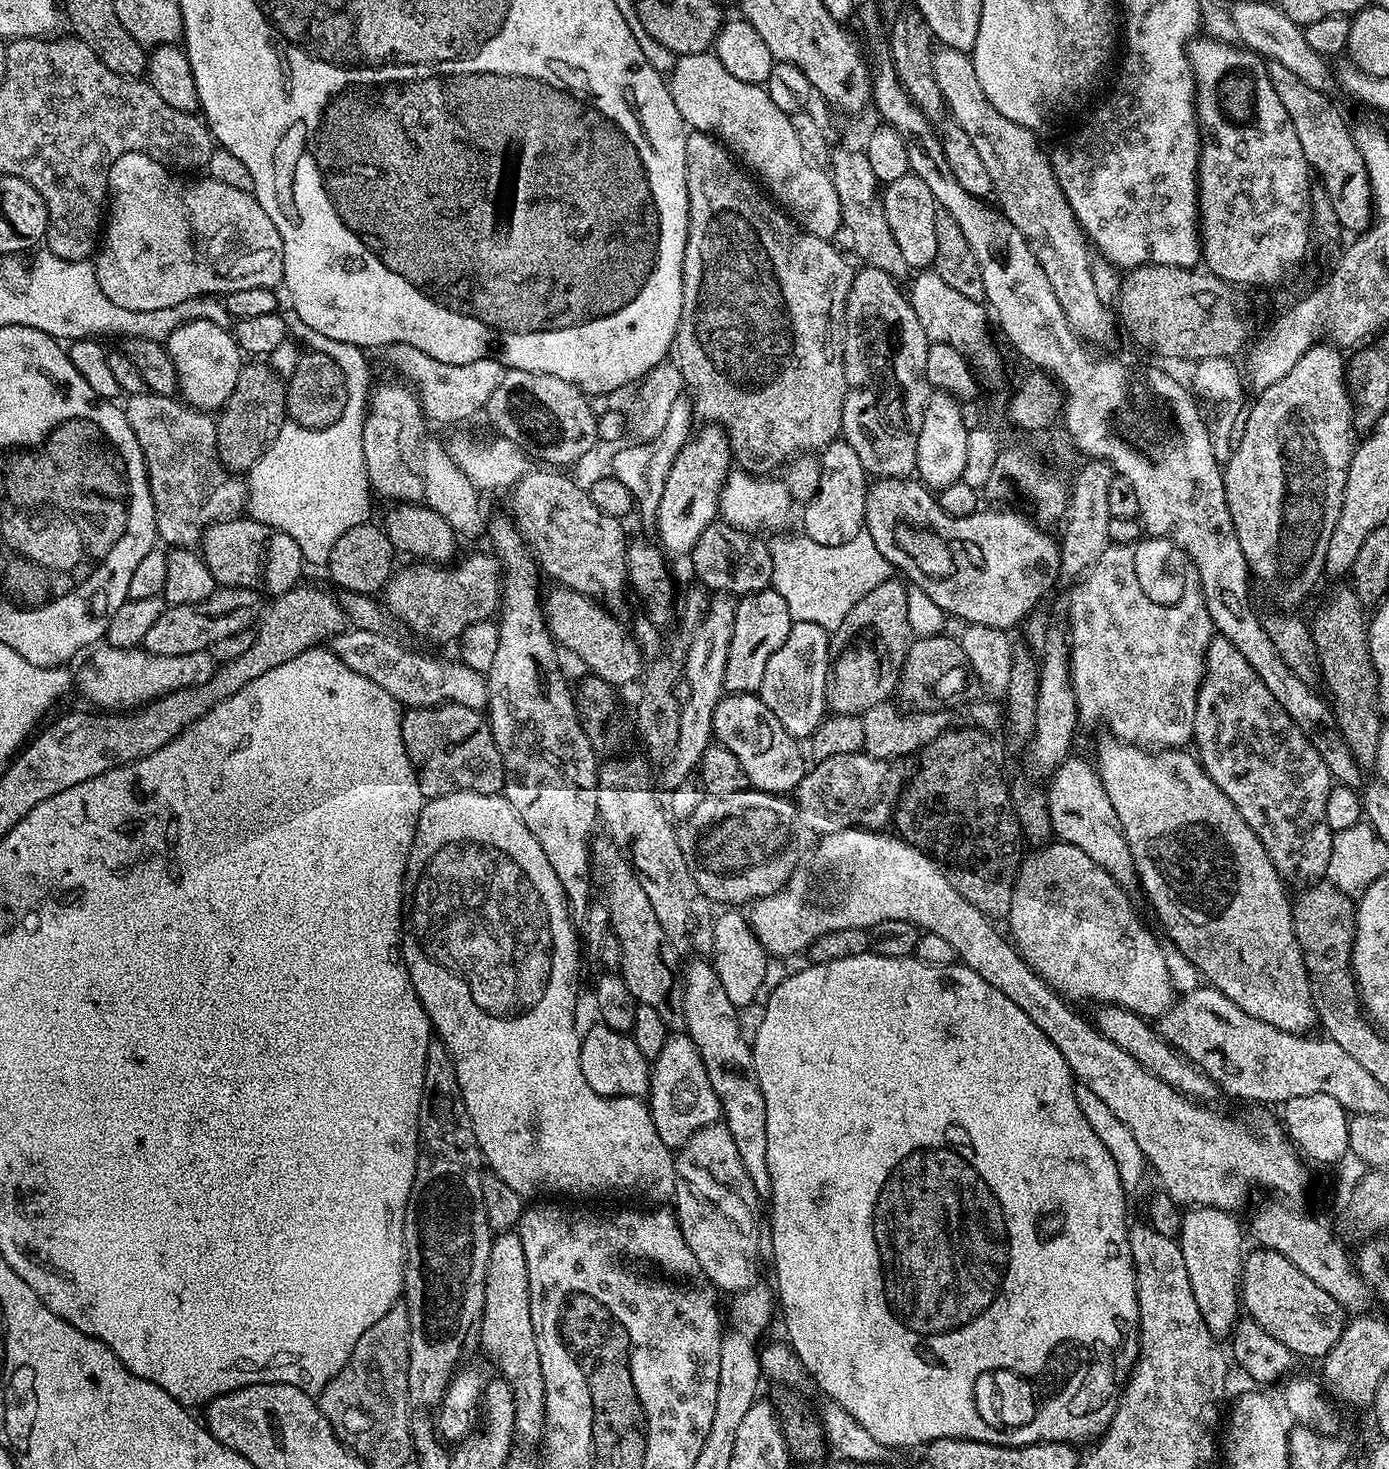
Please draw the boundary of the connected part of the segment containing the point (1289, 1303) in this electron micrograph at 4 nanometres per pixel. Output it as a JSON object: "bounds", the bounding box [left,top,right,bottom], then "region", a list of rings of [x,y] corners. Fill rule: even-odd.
{"bounds":[1240,1246,1345,1358],"region":[[[1261,1246],[1256,1250],[1243,1257],[1240,1273],[1243,1311],[1251,1320],[1258,1322],[1266,1334],[1274,1334],[1274,1338],[1291,1350],[1293,1356],[1323,1358],[1344,1332],[1345,1309],[1334,1302],[1322,1286],[1310,1282],[1310,1278],[1306,1278],[1306,1274],[1302,1274],[1302,1270],[1282,1254]]]}

